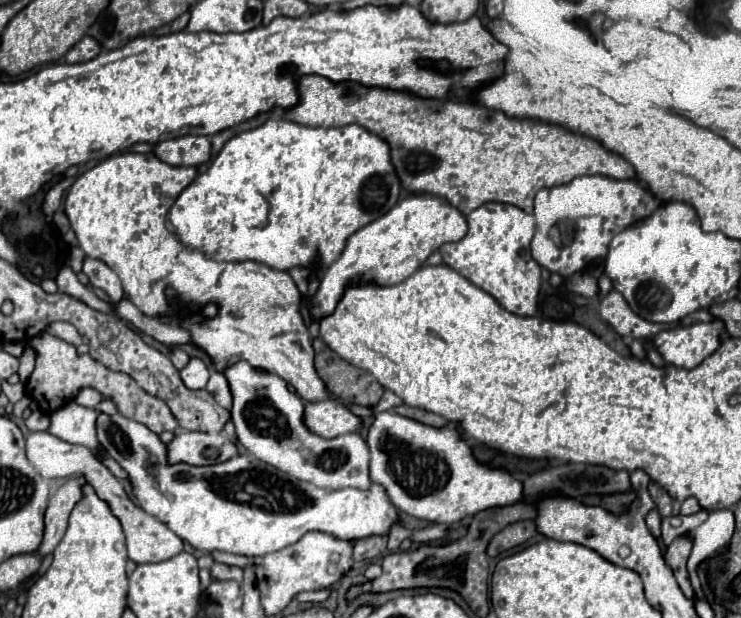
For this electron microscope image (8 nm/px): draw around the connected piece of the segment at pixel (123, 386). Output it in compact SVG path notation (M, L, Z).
M42 332L36 338L32 338L30 344L32 344L32 348L36 350L38 356L36 356L36 368L30 374L30 378L26 380L24 388L26 388L26 396L30 396L40 406L40 410L44 414L50 414L50 412L58 410L60 406L64 406L66 402L74 400L76 394L82 388L94 388L104 398L112 398L116 408L118 408L118 412L124 418L136 420L136 422L148 426L156 434L162 434L166 430L176 430L178 428L178 422L176 422L174 414L170 412L170 408L166 406L166 402L156 398L156 396L146 394L144 390L140 390L140 386L128 374L108 370L104 364L96 362L90 354L78 356L76 348L72 344L52 336L48 332Z

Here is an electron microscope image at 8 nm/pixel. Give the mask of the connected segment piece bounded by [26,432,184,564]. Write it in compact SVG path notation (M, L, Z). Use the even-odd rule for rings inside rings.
M32 432L26 438L26 454L28 460L32 462L32 466L36 468L36 472L44 478L70 478L70 476L84 476L86 482L96 490L96 494L106 500L112 508L112 512L118 516L118 520L122 522L124 534L126 534L126 546L128 546L128 558L134 560L136 564L144 564L144 562L162 562L168 560L176 554L180 554L184 550L184 542L180 536L176 536L168 526L164 526L164 522L152 518L150 514L144 514L144 510L140 510L140 506L136 506L128 494L124 492L122 484L114 478L114 474L96 458L96 454L92 450L88 450L86 446L76 446L76 444L68 444L48 432Z

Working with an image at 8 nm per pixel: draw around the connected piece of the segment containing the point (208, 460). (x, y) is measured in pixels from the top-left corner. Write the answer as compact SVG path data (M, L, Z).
M182 432L168 444L168 460L188 462L194 466L208 466L226 462L228 458L236 456L238 448L234 442L216 442L206 432Z

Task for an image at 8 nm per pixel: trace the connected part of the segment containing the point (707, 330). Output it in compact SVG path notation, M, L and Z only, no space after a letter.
M720 320L698 322L698 324L692 324L692 326L666 328L666 330L658 332L652 338L652 346L662 354L662 358L668 364L674 364L674 366L680 366L680 368L696 368L704 358L708 358L720 346L722 334L724 334L724 324Z

